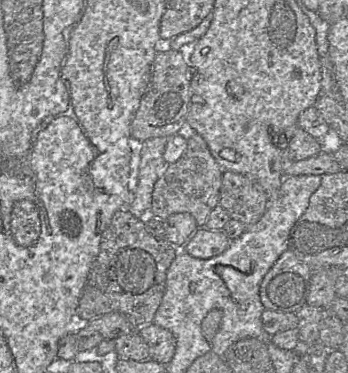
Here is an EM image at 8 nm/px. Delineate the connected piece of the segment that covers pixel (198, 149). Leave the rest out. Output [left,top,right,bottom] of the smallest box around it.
[151,133,222,227]

